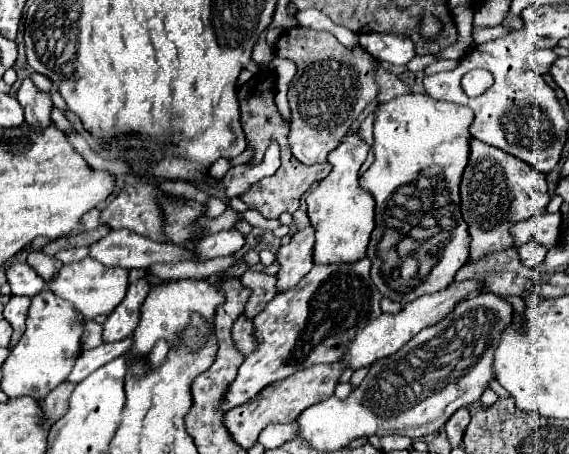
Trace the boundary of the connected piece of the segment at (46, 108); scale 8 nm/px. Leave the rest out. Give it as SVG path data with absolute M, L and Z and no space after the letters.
M24 79L16 99L20 101L24 115L26 115L26 123L30 127L48 127L52 123L52 97L50 93L42 93L30 79Z

